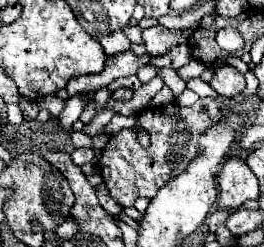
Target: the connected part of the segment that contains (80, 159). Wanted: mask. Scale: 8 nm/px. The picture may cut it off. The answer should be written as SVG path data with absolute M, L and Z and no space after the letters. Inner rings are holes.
M75 149L73 153L71 153L71 159L77 163L77 167L81 167L81 165L85 165L85 163L93 163L95 161L95 151L91 151L91 149Z

